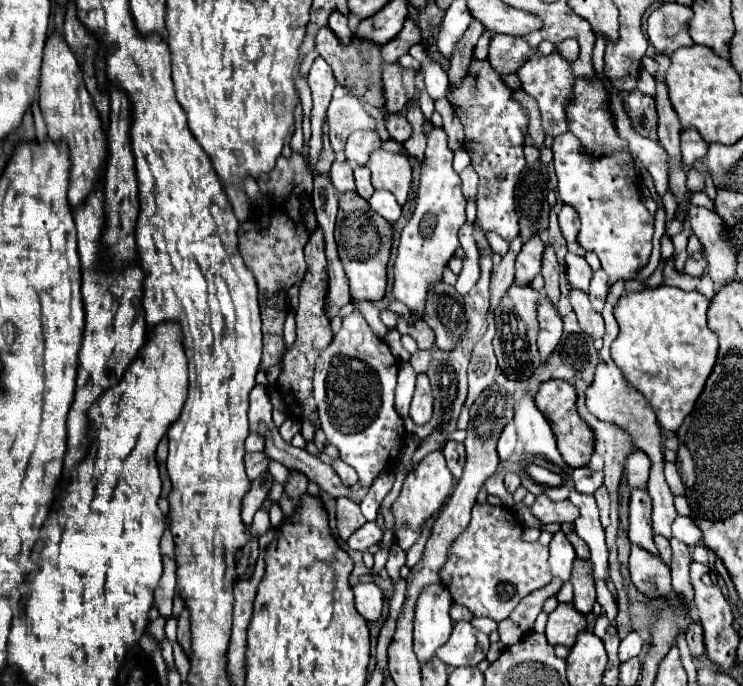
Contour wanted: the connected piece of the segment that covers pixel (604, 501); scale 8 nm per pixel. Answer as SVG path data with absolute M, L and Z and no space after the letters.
M601 485L593 497L597 499L597 505L601 511L601 523L603 523L603 527L607 527L609 525L609 493L607 493L605 485Z

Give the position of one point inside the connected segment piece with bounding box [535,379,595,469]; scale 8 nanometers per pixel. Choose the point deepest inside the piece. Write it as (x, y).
(556, 399)

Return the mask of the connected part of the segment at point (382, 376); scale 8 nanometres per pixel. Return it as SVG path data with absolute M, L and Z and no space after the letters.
M359 311L343 317L343 327L315 365L313 393L319 409L321 429L339 449L341 461L351 465L363 487L369 487L377 475L391 469L401 453L405 439L403 419L395 411L395 383L399 361L391 355Z

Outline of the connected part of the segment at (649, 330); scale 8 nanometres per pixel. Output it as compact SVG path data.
M669 285L625 293L615 307L619 335L611 345L613 361L649 401L659 425L671 433L691 413L717 359L719 345L715 333L707 327L707 307L709 299L699 291L683 291Z

